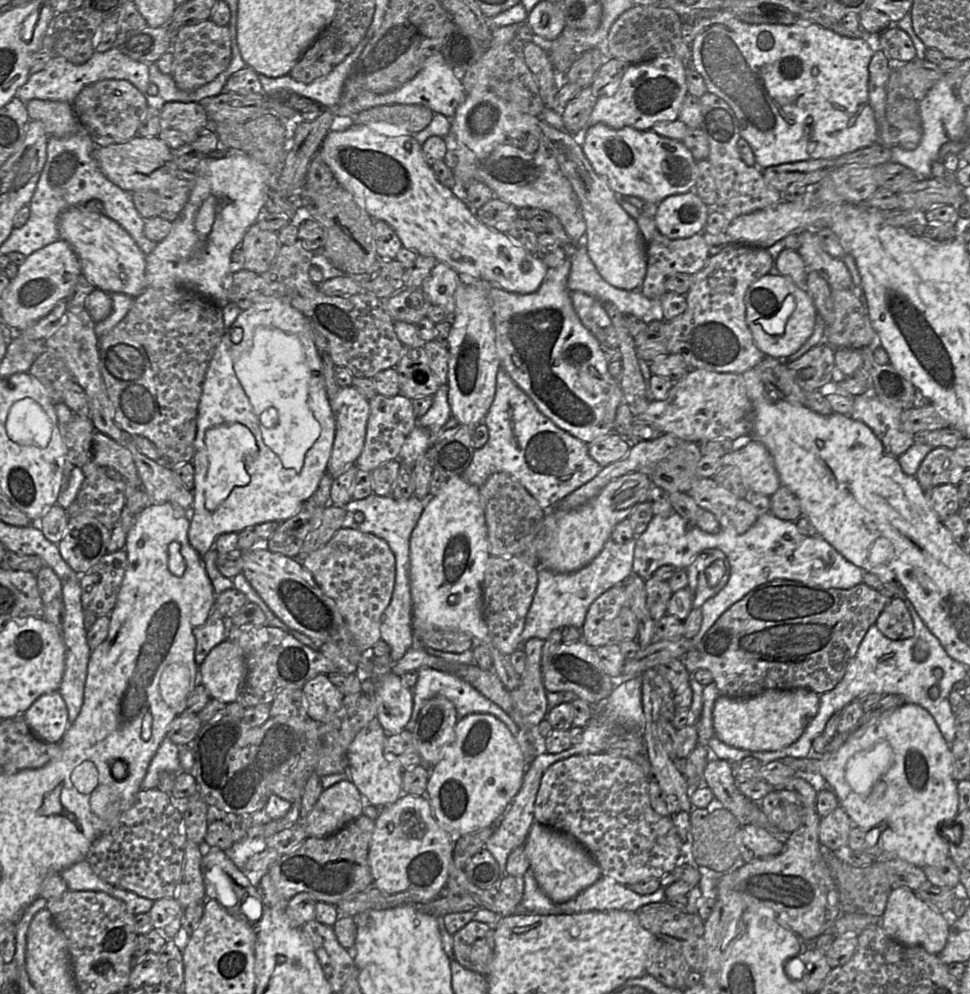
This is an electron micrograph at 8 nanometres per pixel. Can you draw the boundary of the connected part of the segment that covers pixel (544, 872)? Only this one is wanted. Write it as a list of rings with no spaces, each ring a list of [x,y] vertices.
[[[539,822],[532,824],[524,848],[539,888],[556,904],[569,901],[603,875],[592,855],[575,838]]]

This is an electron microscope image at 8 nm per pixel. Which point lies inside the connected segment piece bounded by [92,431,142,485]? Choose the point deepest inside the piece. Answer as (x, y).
(106, 452)

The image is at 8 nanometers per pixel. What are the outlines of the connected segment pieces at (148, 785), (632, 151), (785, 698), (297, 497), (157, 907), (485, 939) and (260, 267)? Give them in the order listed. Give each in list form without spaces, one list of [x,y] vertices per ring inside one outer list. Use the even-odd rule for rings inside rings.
[[[165,737],[150,762],[141,784],[141,790],[157,788],[163,773],[178,773],[181,771],[179,751],[180,747],[168,737]]]
[[[601,123],[586,129],[583,134],[581,147],[585,156],[615,194],[659,203],[668,196],[694,190],[696,160],[682,141],[660,136],[651,129],[613,129]]]
[[[806,688],[768,689],[750,697],[719,695],[713,707],[715,736],[723,743],[748,751],[776,751],[795,742],[817,714],[819,694]]]
[[[280,299],[258,302],[243,310],[230,329],[225,330],[224,328],[223,337],[206,371],[198,406],[195,452],[191,462],[195,470],[193,517],[190,519],[188,540],[190,545],[202,557],[204,565],[205,561],[203,557],[210,548],[213,548],[214,542],[219,535],[231,532],[239,533],[244,529],[254,528],[254,526],[264,522],[284,522],[295,516],[315,493],[321,478],[327,472],[335,434],[336,420],[326,392],[324,376],[322,374],[321,356],[314,343],[308,318],[294,308],[288,300]],[[236,328],[242,329],[243,332],[239,343],[233,343],[230,338],[230,334]],[[270,407],[274,407],[278,411],[278,423],[274,427],[267,428],[260,423],[260,417]]]
[[[162,898],[154,901],[149,911],[153,927],[167,939],[173,939],[183,925],[184,909],[174,898]]]
[[[471,920],[453,934],[453,953],[463,967],[487,976],[495,955],[494,926]]]
[[[253,224],[240,244],[244,257],[243,269],[265,274],[271,268],[280,246],[277,232],[263,230]]]

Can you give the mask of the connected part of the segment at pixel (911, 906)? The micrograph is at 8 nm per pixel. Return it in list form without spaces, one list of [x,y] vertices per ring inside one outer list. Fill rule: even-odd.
[[[907,887],[892,889],[881,917],[881,927],[894,941],[905,946],[922,947],[932,955],[939,955],[945,947],[949,931],[949,925],[944,916],[930,908]]]

